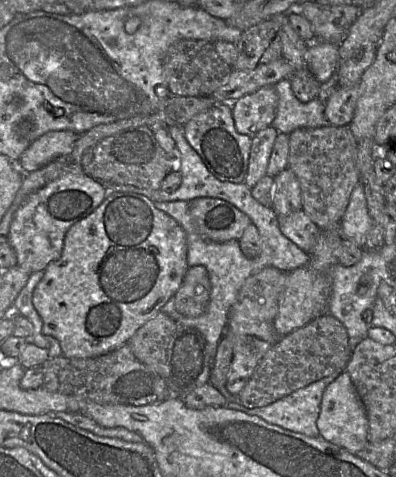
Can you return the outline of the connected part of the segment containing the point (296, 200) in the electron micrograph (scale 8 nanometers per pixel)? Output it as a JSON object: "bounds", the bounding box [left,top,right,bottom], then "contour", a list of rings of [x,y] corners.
{"bounds":[272,168,302,216],"contour":[[[286,168],[273,178],[272,209],[277,216],[288,215],[302,209],[300,184],[291,171]]]}

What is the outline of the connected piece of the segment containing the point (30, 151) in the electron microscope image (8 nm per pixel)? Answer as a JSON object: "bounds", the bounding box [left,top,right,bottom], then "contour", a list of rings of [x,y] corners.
{"bounds":[18,130,79,172],"contour":[[[69,130],[50,131],[36,139],[18,160],[24,172],[37,170],[55,158],[72,151],[79,135]]]}

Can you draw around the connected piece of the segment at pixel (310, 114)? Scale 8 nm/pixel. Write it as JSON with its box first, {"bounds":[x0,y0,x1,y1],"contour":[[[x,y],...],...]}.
{"bounds":[272,79,327,135],"contour":[[[283,79],[275,84],[278,106],[272,126],[278,133],[289,135],[298,128],[319,128],[327,126],[326,103],[318,97],[303,103],[294,94],[291,79]]]}

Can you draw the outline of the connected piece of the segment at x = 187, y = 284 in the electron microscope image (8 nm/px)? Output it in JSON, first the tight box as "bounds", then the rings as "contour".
{"bounds":[173,265,211,317],"contour":[[[202,265],[191,266],[173,295],[175,308],[184,316],[198,317],[206,311],[210,293],[211,283],[206,268]]]}

